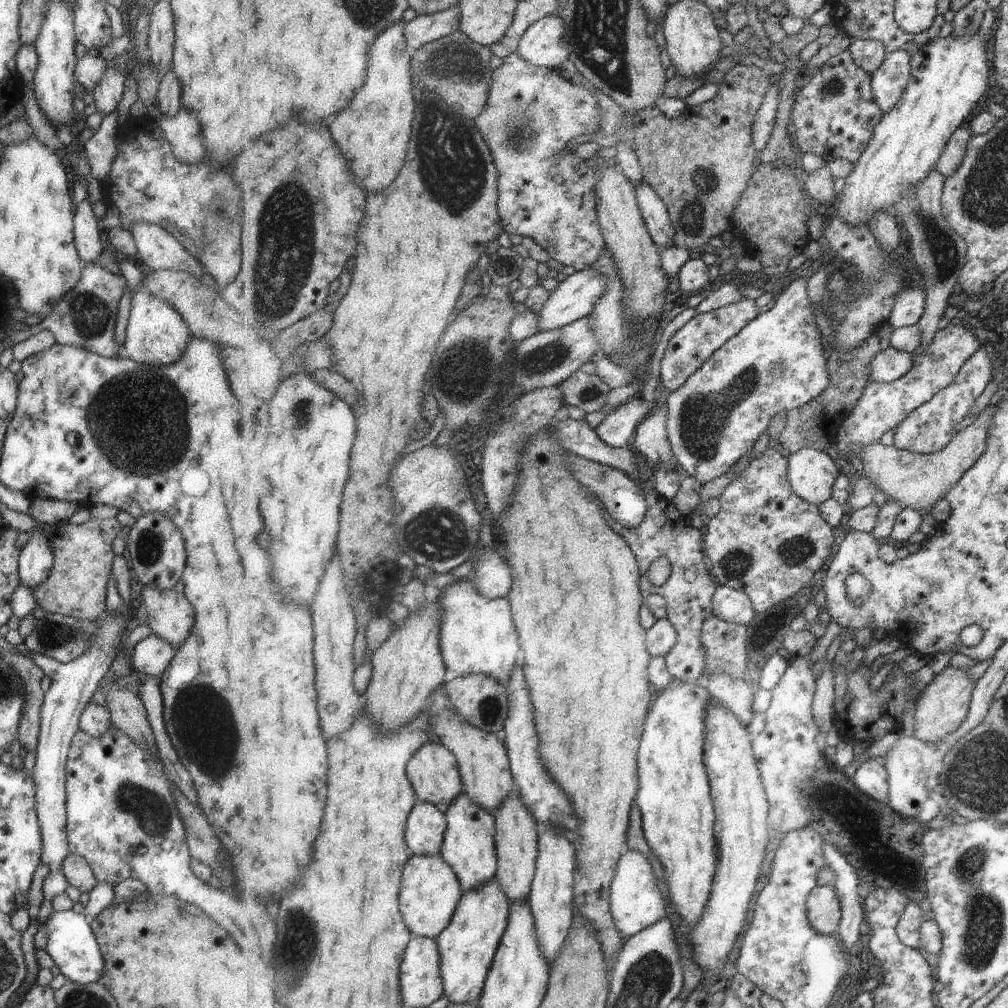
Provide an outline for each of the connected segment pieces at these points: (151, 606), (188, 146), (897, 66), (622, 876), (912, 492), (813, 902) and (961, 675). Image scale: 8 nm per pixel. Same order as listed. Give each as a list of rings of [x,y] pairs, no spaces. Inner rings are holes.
[[[143,585],[139,602],[143,602],[151,634],[166,640],[176,648],[184,641],[194,623],[194,608],[184,593],[172,588],[158,589]]]
[[[181,106],[173,116],[162,116],[158,127],[171,145],[172,156],[179,162],[197,164],[203,159],[201,127],[193,113]]]
[[[905,51],[887,53],[885,62],[872,74],[872,89],[882,113],[888,115],[896,108],[912,80],[912,56]]]
[[[631,850],[619,859],[612,882],[610,903],[617,928],[625,940],[643,932],[672,911],[666,892],[662,892],[658,885],[651,863],[641,853]]]
[[[989,405],[973,424],[954,436],[954,439],[949,443],[947,448],[936,453],[928,455],[912,453],[911,451],[901,450],[894,444],[891,446],[880,443],[864,445],[864,450],[860,452],[856,461],[859,471],[867,476],[885,494],[886,498],[890,497],[897,504],[900,504],[903,509],[913,509],[924,513],[924,508],[935,506],[940,500],[945,499],[948,492],[964,478],[965,473],[985,454],[988,447],[988,428],[994,415],[993,409],[993,406]]]
[[[817,885],[807,899],[807,912],[812,927],[824,935],[837,936],[842,919],[839,896],[832,886]]]
[[[946,666],[933,680],[933,684],[924,690],[918,703],[917,736],[928,743],[934,743],[950,732],[955,732],[968,718],[977,681],[969,674],[968,668]]]

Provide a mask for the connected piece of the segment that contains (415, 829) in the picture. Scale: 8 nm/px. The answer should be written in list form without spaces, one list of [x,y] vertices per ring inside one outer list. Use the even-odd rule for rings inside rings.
[[[417,798],[407,823],[409,848],[419,856],[441,855],[447,827],[448,820],[443,808]]]

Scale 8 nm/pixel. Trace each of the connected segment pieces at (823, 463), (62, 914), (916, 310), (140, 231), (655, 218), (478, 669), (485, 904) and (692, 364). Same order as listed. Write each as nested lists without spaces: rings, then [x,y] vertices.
[[[801,449],[792,453],[788,465],[788,477],[797,496],[818,507],[832,498],[841,471],[825,451]]]
[[[52,911],[46,922],[45,952],[52,958],[65,980],[80,985],[95,983],[100,980],[104,971],[102,959],[93,931],[83,919],[82,913],[69,911]]]
[[[907,285],[896,296],[896,303],[889,320],[893,328],[918,324],[925,314],[926,296],[926,289],[920,290]]]
[[[139,221],[131,225],[129,232],[136,246],[135,259],[140,267],[147,266],[151,270],[175,269],[197,278],[205,274],[198,260],[160,226]]]
[[[645,178],[640,185],[635,185],[635,188],[638,204],[653,240],[660,249],[675,246],[676,230],[663,199]]]
[[[464,577],[438,587],[432,597],[442,610],[440,645],[447,668],[459,677],[487,675],[507,684],[513,668],[523,662],[509,599],[488,597],[477,583]]]
[[[497,877],[461,897],[452,923],[436,938],[441,953],[445,996],[450,1003],[477,1003],[484,994],[492,962],[510,921],[510,911],[510,900]]]
[[[743,297],[713,312],[696,314],[669,340],[660,362],[660,382],[671,392],[681,388],[715,352],[763,312],[764,308],[758,308],[755,299]]]

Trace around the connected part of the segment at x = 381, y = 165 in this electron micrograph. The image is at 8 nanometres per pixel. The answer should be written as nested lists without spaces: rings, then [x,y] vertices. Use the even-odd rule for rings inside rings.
[[[404,22],[391,27],[381,40],[377,40],[377,48],[373,48],[373,60],[368,60],[368,74],[365,88],[357,92],[353,104],[335,116],[331,124],[333,138],[341,144],[349,166],[353,168],[355,181],[369,193],[383,192],[393,180],[399,176],[409,136],[411,122],[415,118],[415,100],[413,100],[413,77],[411,76],[411,49],[404,37]]]

